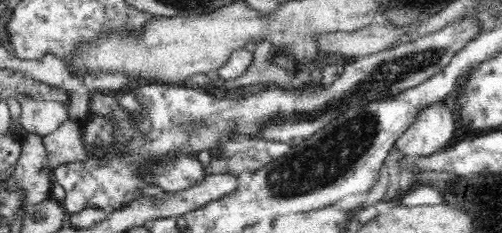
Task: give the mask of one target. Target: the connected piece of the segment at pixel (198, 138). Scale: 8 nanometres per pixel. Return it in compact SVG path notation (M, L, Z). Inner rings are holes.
M467 16L413 42L350 60L345 65L343 75L328 88L310 87L312 66L302 63L294 69L294 73L295 79L303 87L289 90L282 86L268 86L258 88L258 92L253 91L248 98L238 100L214 95L210 90L193 90L189 83L178 87L173 87L172 84L138 84L131 92L138 102L133 106L133 114L140 119L140 132L128 143L128 150L122 158L97 158L89 148L87 150L90 160L53 167L53 181L59 183L65 191L63 210L69 216L88 208L106 212L121 208L141 195L138 187L147 187L147 182L137 170L139 167L147 169L145 163L165 159L167 155L175 155L177 151L194 155L203 149L221 148L227 141L227 136L232 133L281 141L289 146L299 145L343 111L351 107L361 107L365 103L371 103L373 99L397 95L442 71L462 47L481 33L482 24L481 18ZM137 107L143 107L144 114Z

